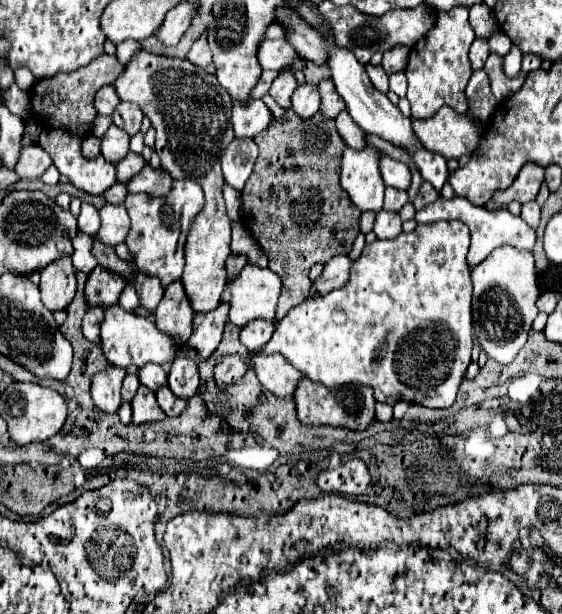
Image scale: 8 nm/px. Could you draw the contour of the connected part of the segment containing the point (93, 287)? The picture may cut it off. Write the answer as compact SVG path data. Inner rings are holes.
M97 265L87 279L87 287L85 287L87 303L91 307L93 305L101 305L101 307L113 305L119 301L119 295L125 285L127 283L123 283L121 275L115 275L111 271L107 271L105 267Z

